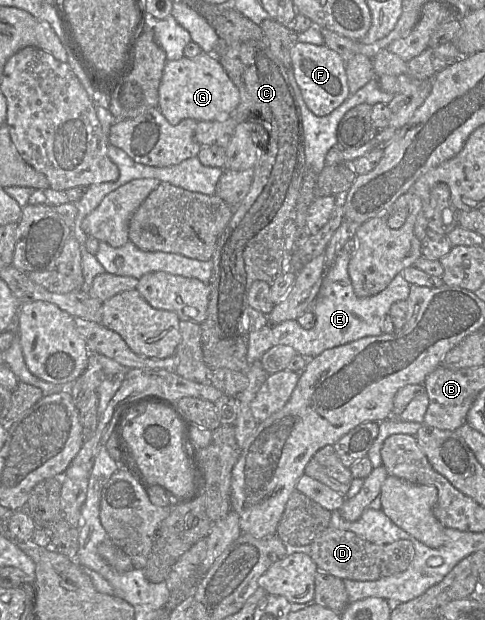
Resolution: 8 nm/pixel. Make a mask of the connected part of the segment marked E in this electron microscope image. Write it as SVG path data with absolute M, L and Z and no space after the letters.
M342 250L334 264L326 270L318 296L311 309L316 317L316 323L312 329L303 328L297 320L286 320L274 325L268 323L261 330L249 333L247 351L249 365L258 362L265 352L277 345L291 346L298 354L309 359L324 350L383 333L384 317L389 314L393 303L407 300L411 285L400 273L380 293L369 297L358 297L353 290L348 273L350 259L351 256Z

